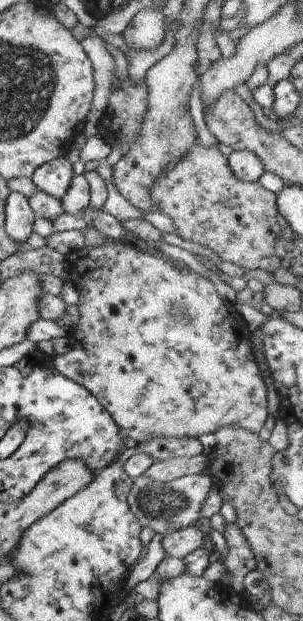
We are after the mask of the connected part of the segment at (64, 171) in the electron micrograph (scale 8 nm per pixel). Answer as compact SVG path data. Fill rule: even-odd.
M60 154L38 166L30 178L37 189L60 200L67 191L73 175L72 165Z

